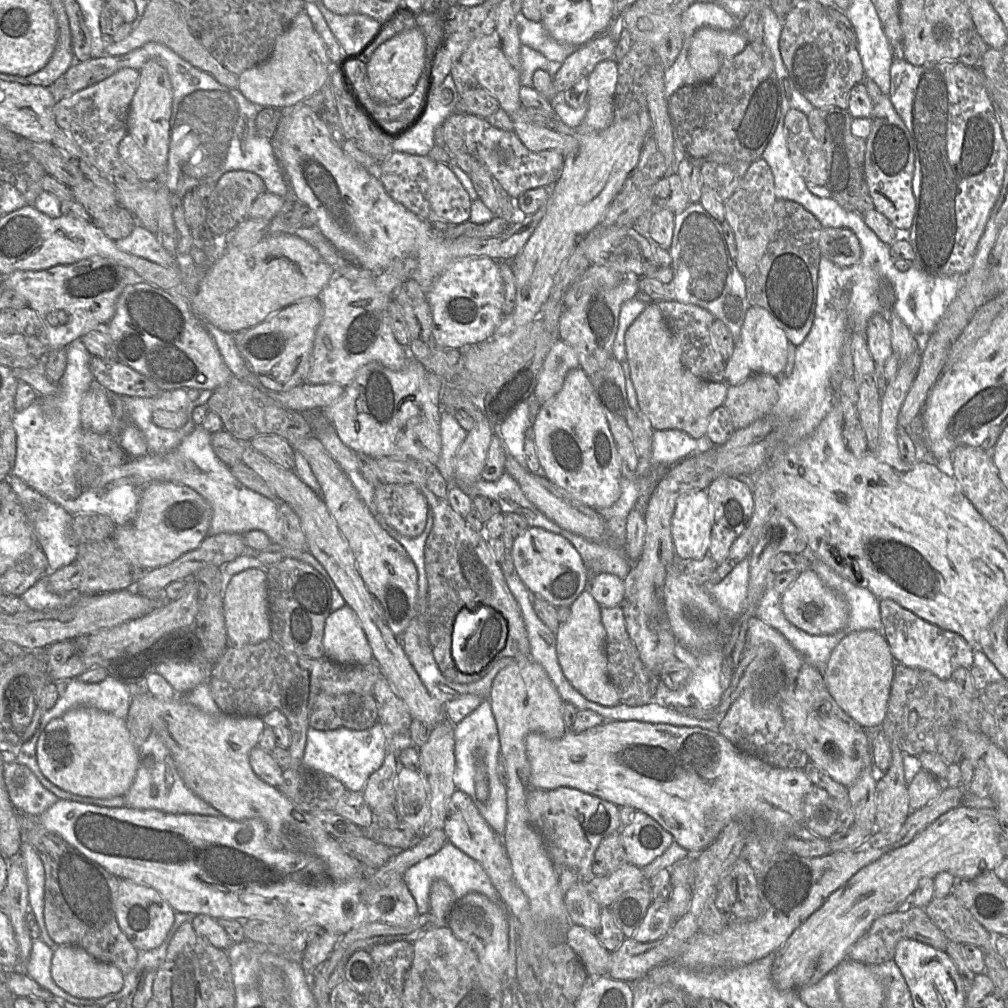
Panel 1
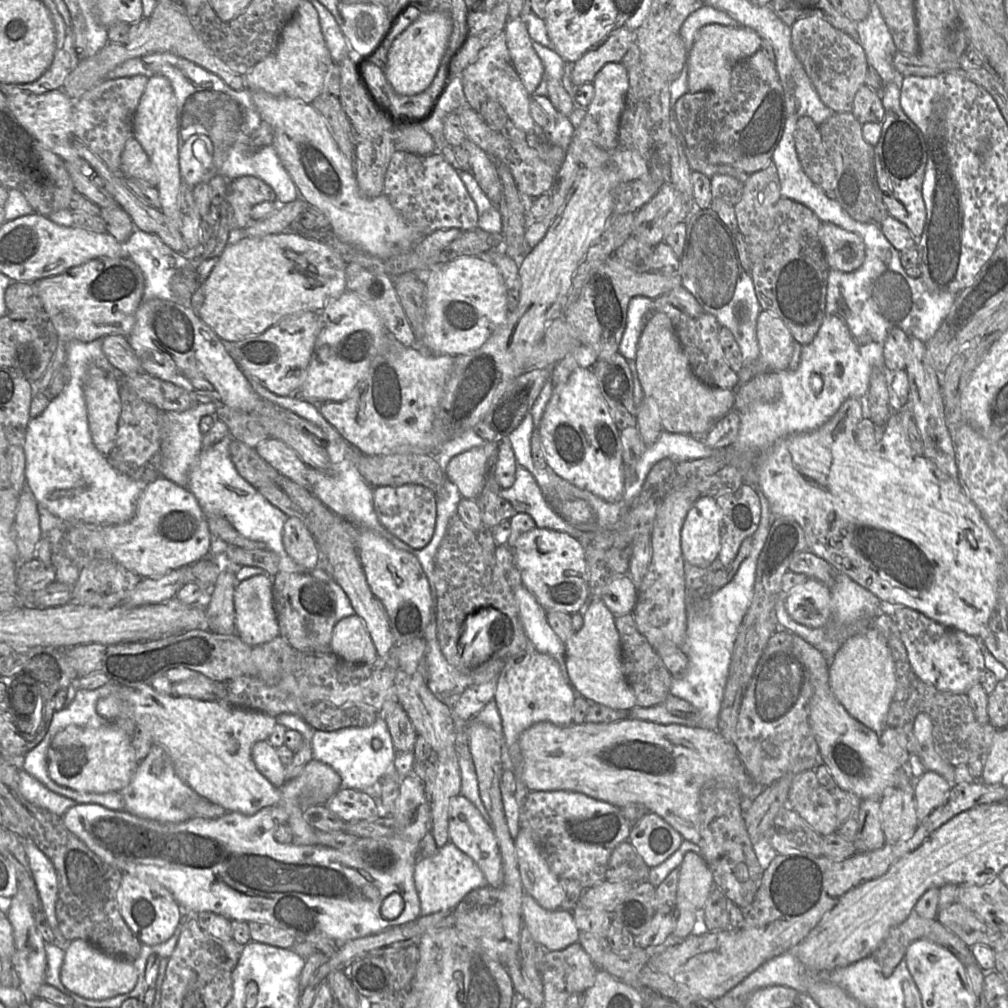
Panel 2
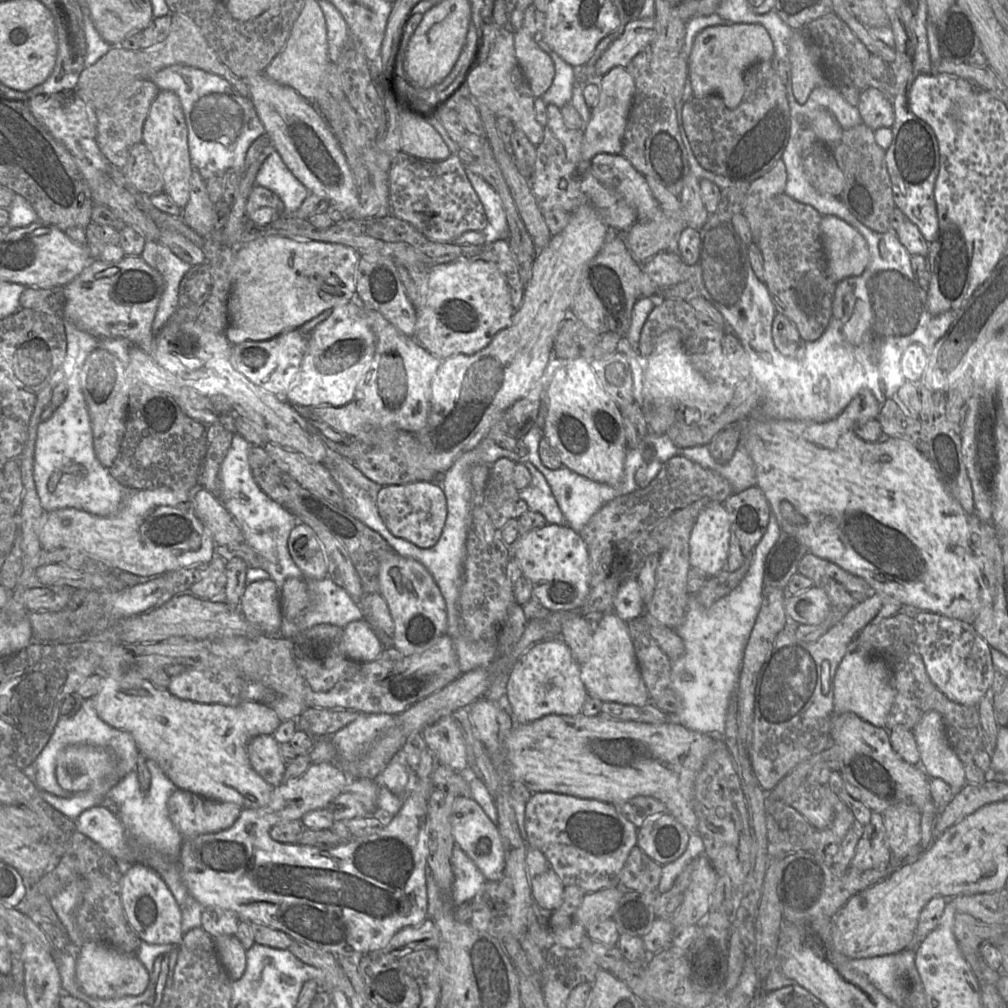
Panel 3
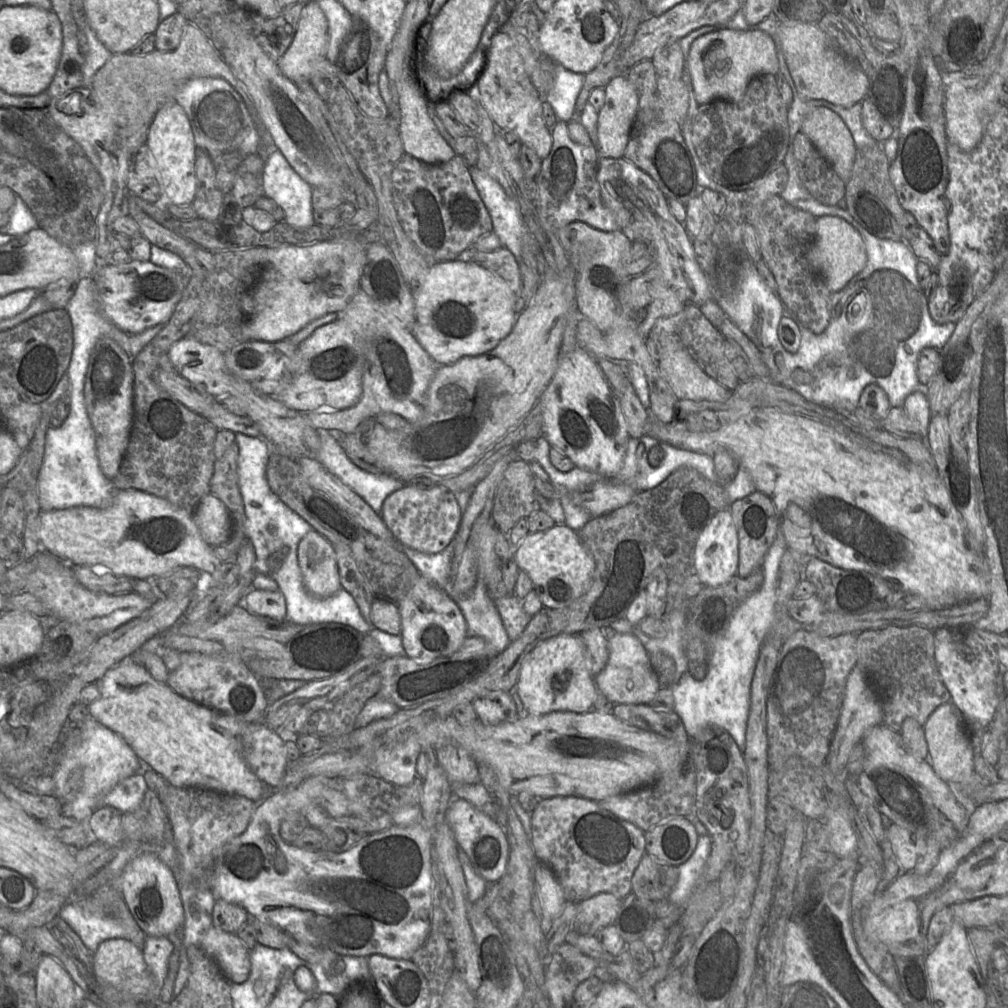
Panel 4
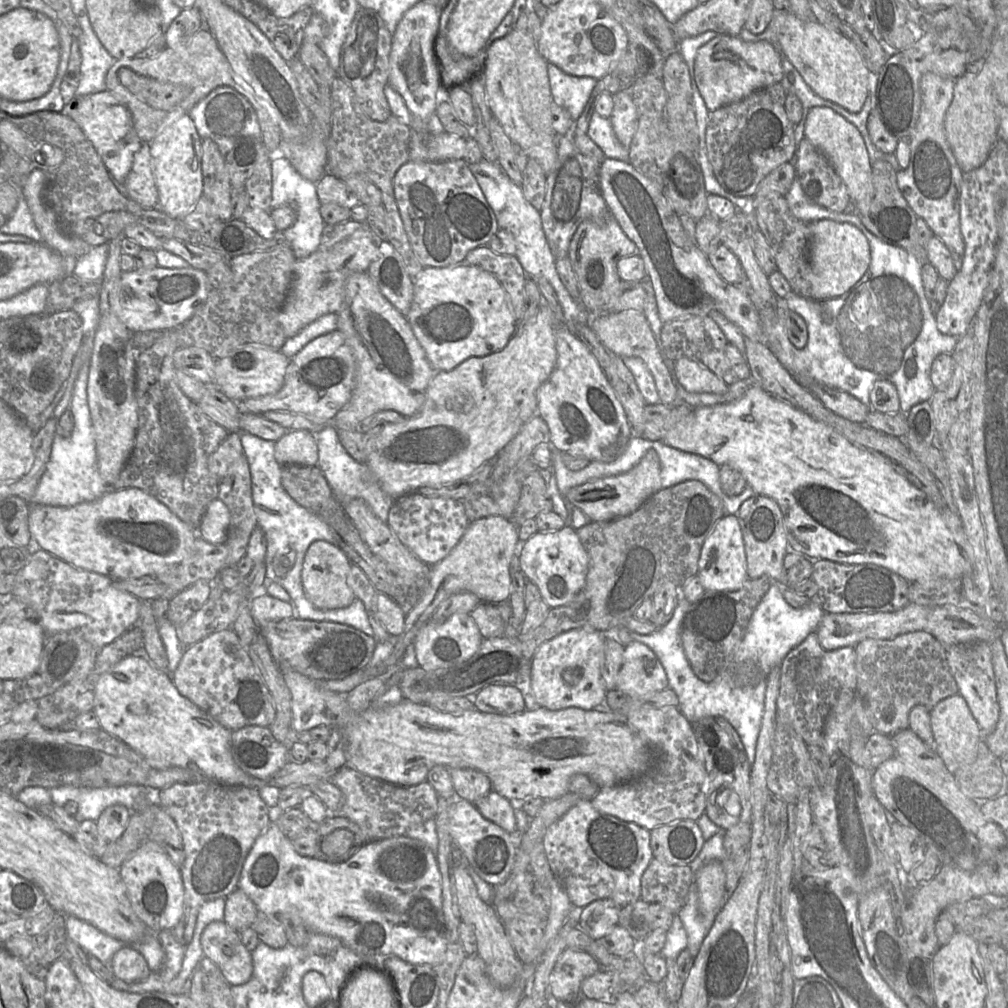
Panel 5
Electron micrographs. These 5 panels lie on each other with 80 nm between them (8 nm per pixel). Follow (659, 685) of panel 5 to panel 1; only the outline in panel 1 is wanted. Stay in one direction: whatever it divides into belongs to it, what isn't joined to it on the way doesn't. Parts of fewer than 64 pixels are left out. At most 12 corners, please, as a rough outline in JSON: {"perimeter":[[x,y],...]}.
{"perimeter":[[589,590],[555,632],[570,684],[620,704],[607,674],[602,606]]}

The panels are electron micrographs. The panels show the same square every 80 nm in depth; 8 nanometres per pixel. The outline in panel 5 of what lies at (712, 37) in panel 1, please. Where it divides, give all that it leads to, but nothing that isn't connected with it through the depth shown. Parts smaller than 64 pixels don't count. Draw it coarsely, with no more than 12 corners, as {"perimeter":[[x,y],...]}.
{"perimeter":[[718,34],[697,52],[709,111],[781,83],[767,41]]}

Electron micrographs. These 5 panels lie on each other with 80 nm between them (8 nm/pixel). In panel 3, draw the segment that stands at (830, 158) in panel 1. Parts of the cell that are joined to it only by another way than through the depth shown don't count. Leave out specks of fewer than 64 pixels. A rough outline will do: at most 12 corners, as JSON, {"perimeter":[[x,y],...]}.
{"perimeter":[[865,123],[831,152],[839,198],[871,230],[890,231],[896,205],[885,151]]}

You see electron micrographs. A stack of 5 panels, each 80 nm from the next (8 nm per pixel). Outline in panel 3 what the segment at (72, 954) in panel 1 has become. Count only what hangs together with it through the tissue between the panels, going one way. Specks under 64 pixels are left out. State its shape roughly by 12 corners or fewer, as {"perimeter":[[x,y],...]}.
{"perimeter":[[84,941],[75,977],[94,998],[142,994],[149,973],[136,954]]}

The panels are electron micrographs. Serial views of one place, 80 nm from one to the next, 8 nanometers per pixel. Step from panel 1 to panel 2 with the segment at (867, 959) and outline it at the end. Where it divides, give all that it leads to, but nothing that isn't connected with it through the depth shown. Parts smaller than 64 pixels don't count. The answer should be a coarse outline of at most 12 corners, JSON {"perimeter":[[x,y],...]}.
{"perimeter":[[913,911],[871,954],[884,976],[921,939],[976,964],[970,947],[937,919]]}

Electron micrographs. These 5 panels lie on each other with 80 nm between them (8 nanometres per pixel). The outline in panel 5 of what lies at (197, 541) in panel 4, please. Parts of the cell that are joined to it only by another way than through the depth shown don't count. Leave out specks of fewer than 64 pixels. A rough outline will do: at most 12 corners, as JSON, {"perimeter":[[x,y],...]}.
{"perimeter":[[138,488],[32,504],[35,545],[113,580],[193,555],[197,529]]}

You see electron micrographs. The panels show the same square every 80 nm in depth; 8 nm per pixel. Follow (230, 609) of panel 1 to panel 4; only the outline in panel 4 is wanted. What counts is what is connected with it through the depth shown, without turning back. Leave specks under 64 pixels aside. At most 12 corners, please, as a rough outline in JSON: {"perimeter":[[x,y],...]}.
{"perimeter":[[250,588],[242,601],[249,612],[285,620],[280,590]]}

